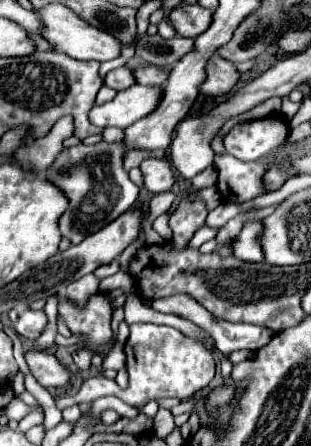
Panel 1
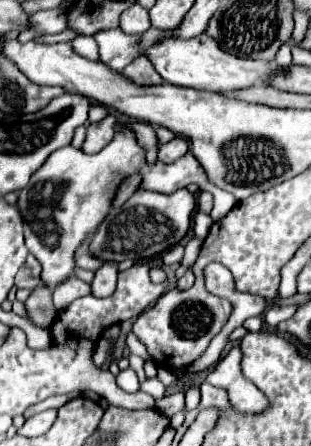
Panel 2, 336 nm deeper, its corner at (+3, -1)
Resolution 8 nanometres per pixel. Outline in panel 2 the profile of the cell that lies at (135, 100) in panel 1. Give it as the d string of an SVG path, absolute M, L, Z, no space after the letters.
M108 114L104 120L96 122L96 124L90 124L86 128L86 138L84 138L84 144L82 144L82 152L86 154L94 154L94 152L100 152L114 136L114 124L116 124L116 116L114 114Z

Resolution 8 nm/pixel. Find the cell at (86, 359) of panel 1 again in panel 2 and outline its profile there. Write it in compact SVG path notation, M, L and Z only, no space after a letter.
M132 332L128 334L128 340L126 340L126 344L128 344L128 348L132 350L132 354L140 356L142 360L148 360L148 358L150 358L150 354L146 352L146 346L144 346L144 344L142 344L142 342L140 342L140 340L138 340L138 338L132 334Z

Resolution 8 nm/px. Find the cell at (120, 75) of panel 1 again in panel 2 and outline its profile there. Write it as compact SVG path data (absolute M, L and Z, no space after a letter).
M144 56L136 58L132 64L128 64L124 68L124 76L132 78L136 84L162 84L162 76L158 76L158 72L154 72L154 66L150 64L150 60L146 60Z

